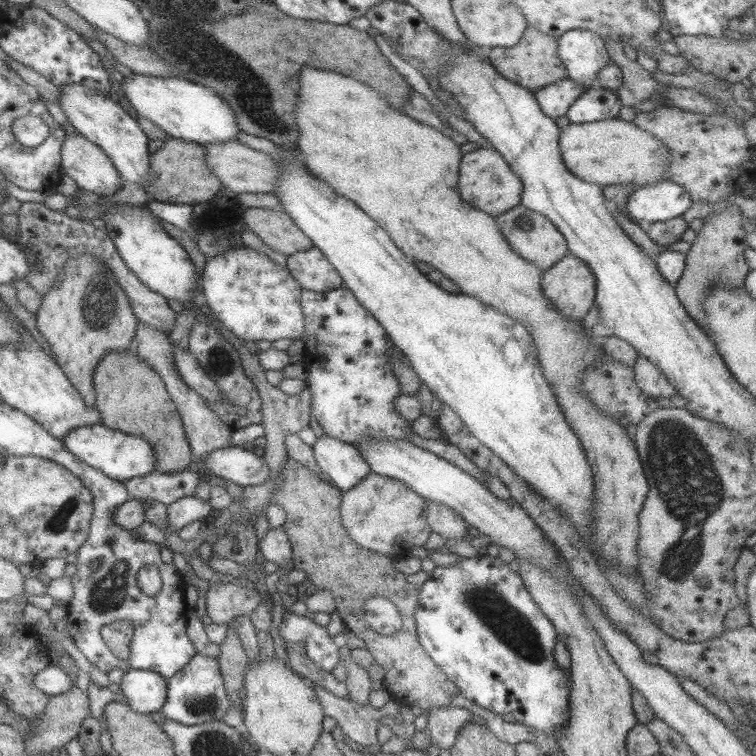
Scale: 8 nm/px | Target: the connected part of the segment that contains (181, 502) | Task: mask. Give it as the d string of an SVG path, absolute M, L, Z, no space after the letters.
M195 496L183 497L166 506L166 530L178 532L193 520L201 520L211 512L208 500L202 500Z

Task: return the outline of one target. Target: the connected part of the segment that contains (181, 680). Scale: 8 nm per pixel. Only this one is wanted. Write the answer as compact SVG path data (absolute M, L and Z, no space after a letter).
M195 653L181 670L166 679L166 699L160 708L164 718L184 725L222 720L231 702L225 692L222 678L218 674L216 657Z

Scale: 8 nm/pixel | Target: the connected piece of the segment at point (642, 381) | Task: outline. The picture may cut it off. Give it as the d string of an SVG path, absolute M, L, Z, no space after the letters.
M638 355L632 370L633 380L635 380L637 388L645 396L653 397L654 399L658 397L669 399L678 395L677 390L671 384L667 384L665 376L659 372L659 367L655 367L653 363L649 363L647 358Z

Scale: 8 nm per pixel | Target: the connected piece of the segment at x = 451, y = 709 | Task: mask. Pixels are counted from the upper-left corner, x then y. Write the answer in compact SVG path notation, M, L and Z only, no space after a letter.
M445 705L426 709L424 731L429 735L431 744L440 750L448 750L455 742L459 729L471 721L471 713L461 707Z

